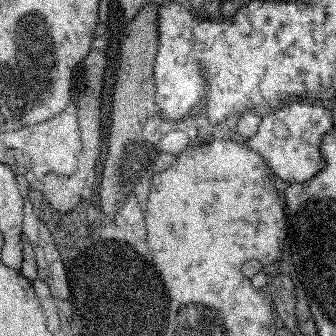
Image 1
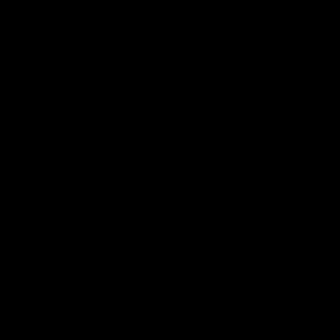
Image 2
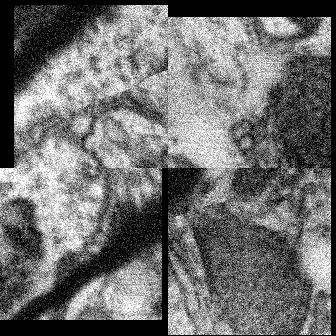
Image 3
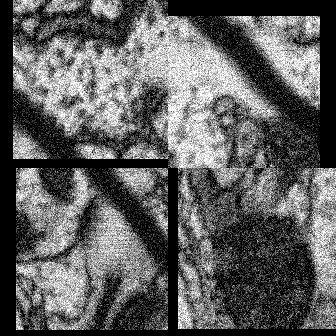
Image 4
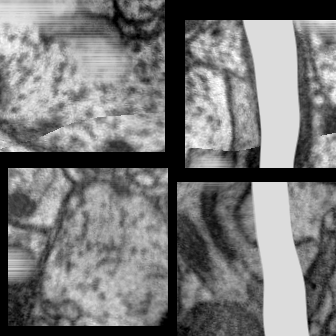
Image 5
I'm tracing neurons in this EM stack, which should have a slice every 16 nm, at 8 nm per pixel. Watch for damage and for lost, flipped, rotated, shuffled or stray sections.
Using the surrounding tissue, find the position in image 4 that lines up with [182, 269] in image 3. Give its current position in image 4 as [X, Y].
[190, 266]

